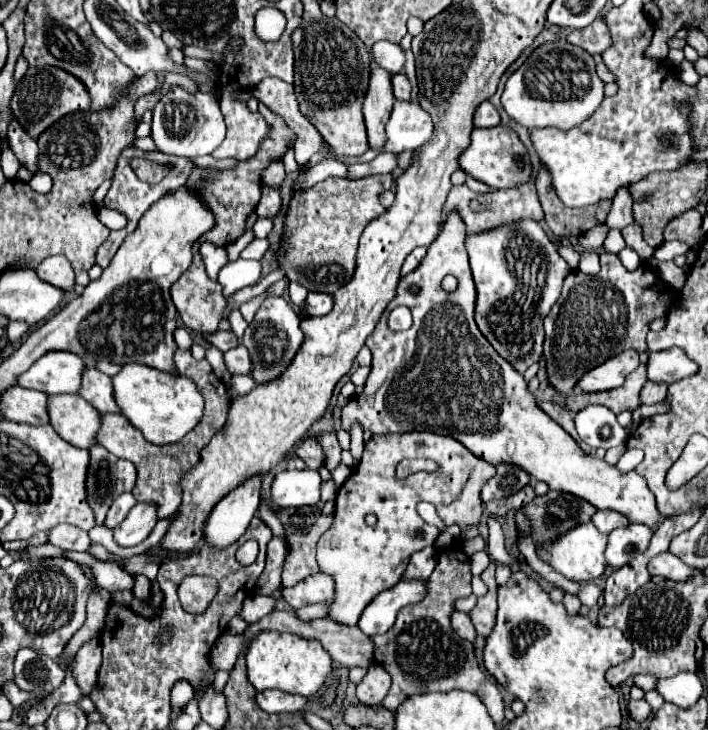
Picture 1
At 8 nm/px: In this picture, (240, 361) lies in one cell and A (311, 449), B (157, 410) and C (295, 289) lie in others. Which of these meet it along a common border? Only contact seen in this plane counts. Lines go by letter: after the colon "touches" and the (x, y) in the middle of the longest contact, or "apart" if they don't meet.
A: apart
B: apart
C: apart

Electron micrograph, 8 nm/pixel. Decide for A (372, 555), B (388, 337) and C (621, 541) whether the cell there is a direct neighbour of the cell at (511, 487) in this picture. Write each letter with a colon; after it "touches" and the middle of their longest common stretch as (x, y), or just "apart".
A: touches (484, 484)
B: touches (517, 466)
C: apart

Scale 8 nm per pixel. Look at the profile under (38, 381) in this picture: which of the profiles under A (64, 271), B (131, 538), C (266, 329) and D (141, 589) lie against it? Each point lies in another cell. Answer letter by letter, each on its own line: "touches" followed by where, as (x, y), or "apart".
A: apart
B: apart
C: apart
D: apart

